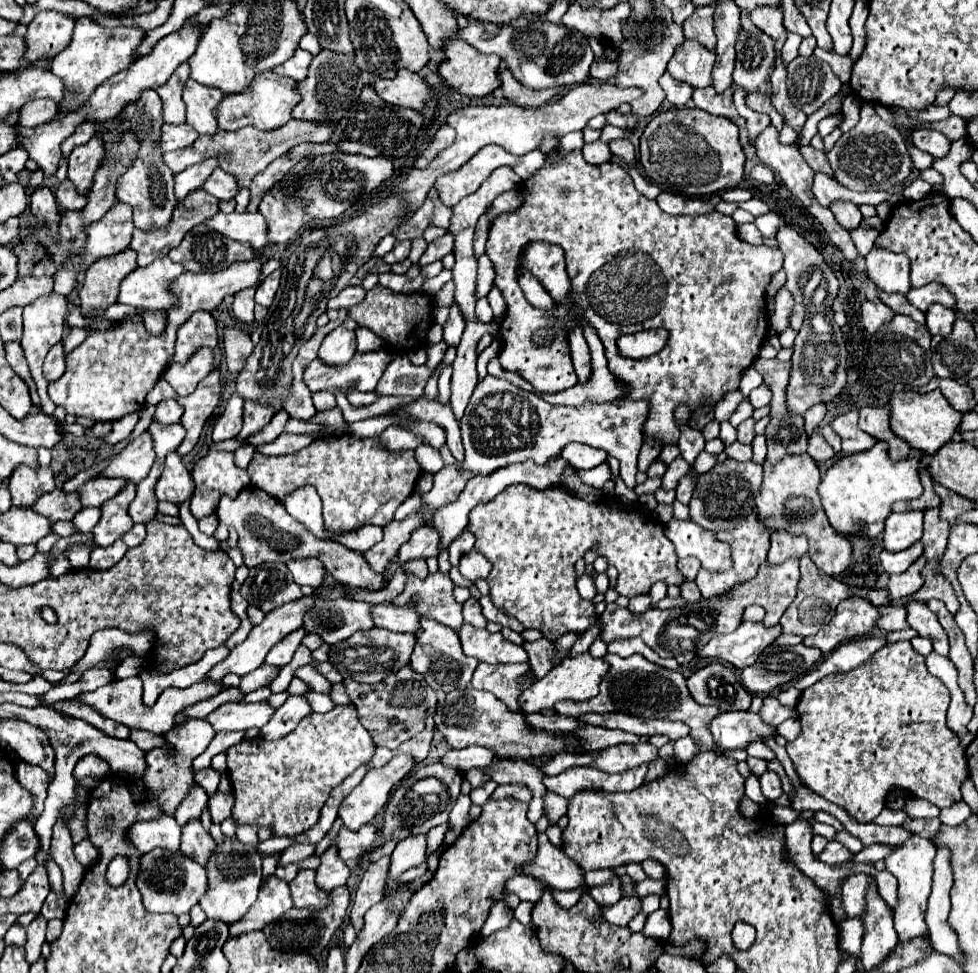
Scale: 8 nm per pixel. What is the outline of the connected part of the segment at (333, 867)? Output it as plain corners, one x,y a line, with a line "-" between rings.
329,847
321,855
321,865
315,871
315,883
323,891
333,891
335,887
345,885
347,883
347,877
349,877
347,865
337,857
337,849
335,847

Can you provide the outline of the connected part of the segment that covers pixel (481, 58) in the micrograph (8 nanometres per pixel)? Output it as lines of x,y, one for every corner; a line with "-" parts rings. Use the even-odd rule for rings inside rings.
463,39
445,43
447,61
439,67
439,75
467,97
485,97
499,87
499,63
495,55
483,55

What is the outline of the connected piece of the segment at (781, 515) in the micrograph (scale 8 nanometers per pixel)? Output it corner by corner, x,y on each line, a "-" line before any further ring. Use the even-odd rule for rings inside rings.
807,453
783,457
783,461
777,461
775,465
765,461
763,463
763,485
761,485
761,493
755,503
767,527
771,527
773,531
785,529
793,535
799,535
799,533
807,535
811,561
823,573
839,575
847,569
851,561
851,545
843,535
835,533
835,529
831,527
823,511
819,493
817,493
819,481
821,481
821,471
817,469
815,461
807,457
-
797,497
803,497
803,499
797,499

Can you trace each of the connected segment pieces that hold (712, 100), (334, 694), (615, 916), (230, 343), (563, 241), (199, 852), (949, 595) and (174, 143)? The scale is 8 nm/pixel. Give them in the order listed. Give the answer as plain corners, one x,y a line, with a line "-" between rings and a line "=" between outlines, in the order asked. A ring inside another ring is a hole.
707,87
707,89
695,89
693,91
693,101
695,107
711,113
711,115
725,115
727,119
731,119
737,127
739,127
739,139
741,145
749,145
747,143
747,127
745,127
745,119
737,113
735,105
733,105
733,87
725,89
723,93
717,93
715,87
=
331,683
331,693
329,693
329,697
333,699
333,703
337,703
337,705
345,705
345,703
351,703
349,695
347,695
343,689
345,689
345,687
343,687
341,683
=
622,897
616,904
603,908
603,916
606,921
617,926
627,926
632,919
633,909
638,897
=
229,327
223,331
223,351
225,351
225,361
227,361
229,373
237,375
253,351
251,337
245,331
=
571,151
567,155
559,155
555,159
545,159
545,165
543,169
539,169
539,173
533,173
527,181
521,181
521,195
523,195
523,203
519,205
519,209
515,209
515,213
501,213
499,217
495,217
495,221
491,223
491,229
489,229
489,239
487,239
487,257
491,259
493,263
493,269
495,269
495,287
501,289
503,297
505,297
505,303
507,303
507,313
501,321
501,327
499,327
499,337
501,337
501,353
499,353
499,359
501,359
501,365
503,369
507,371
513,371
513,373
519,373
523,379
527,379
537,391
543,391
543,393
559,393
559,391
565,391
567,387
573,387
577,383
577,375
573,371
573,363
571,363
571,355
569,355
569,331
573,325
577,325
577,315
581,321
585,321
587,325
595,327
599,339
603,341
603,347
605,347
605,357
607,357
607,363
609,363
609,371
621,379
623,383
627,383
629,387
629,395
631,399
649,399
651,403
651,411
649,411
649,417
643,425
643,433
645,435
651,435
651,437
657,437
661,439
665,445
667,443
677,443
679,439
679,427
675,425
675,417
673,417
673,411
679,403
687,403
689,409
695,409
699,403
703,403
705,399
711,399
713,403
717,399
721,399
727,391
733,391
739,387
739,379
741,379
741,373
759,357
759,351
761,351
761,343
767,335
767,315
765,315
765,289
773,277
773,273
777,273
783,265
783,253
777,249
777,247
767,247
767,245
749,245
745,241
741,241
737,237
737,227
735,227
735,221
729,217
729,215
723,215
719,211
713,211
713,213
707,213
707,215
695,215
695,217
689,217
689,215
681,215
681,217
675,217
675,215
667,215
665,211
659,209
657,201
653,199
647,199
645,195
639,195
639,191
635,189
633,185
633,179
631,175
627,173
627,169
623,169
621,165
615,165
615,163
603,163
603,165
589,165
581,151
-
531,241
549,241
559,245
564,249
566,254
566,270
569,275
569,281
571,281
571,293
569,297
577,297
579,299
579,305
565,305
565,303
557,303
555,309
551,311
545,311
545,309
535,309
523,295
521,287
517,285
517,269
519,269
519,259
521,259
521,253
523,253
523,247
-
593,307
613,307
613,323
609,323
605,317
597,315
593,311
-
657,327
663,327
669,331
669,345
665,345
657,355
651,355
651,357
643,357
643,359
625,359
621,357
619,349
617,349
617,339
629,331
647,331
647,329
657,329
=
191,819
187,825
183,825
181,829
181,851
191,857
193,861
197,861
199,865
207,863
207,857
211,857
211,851
215,847
213,837
209,835
207,829
203,829
201,819
=
925,581
923,587
913,595
913,599
919,601
929,601
929,599
939,599
947,605
947,609
955,615
959,611
959,601
953,593
953,587
949,581
=
163,125
159,137
159,149
163,151
177,151
191,143
195,143
197,133
189,125

